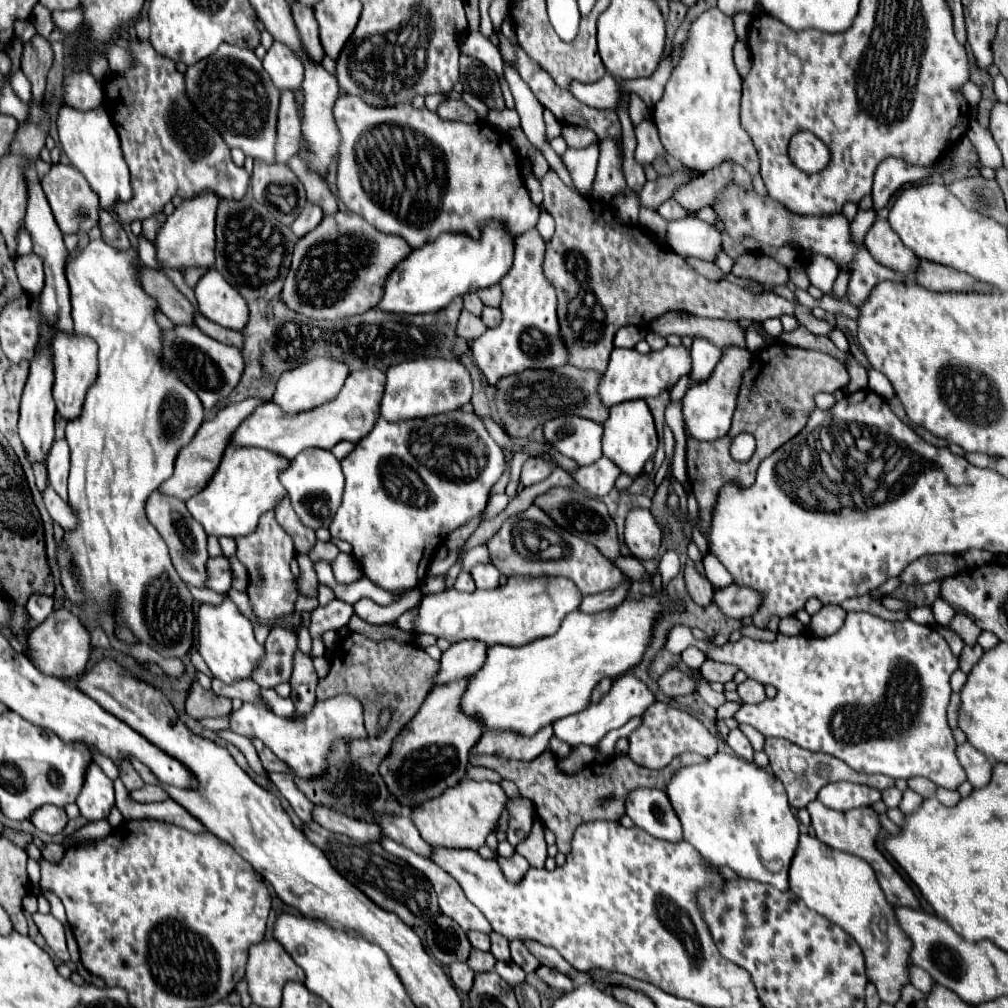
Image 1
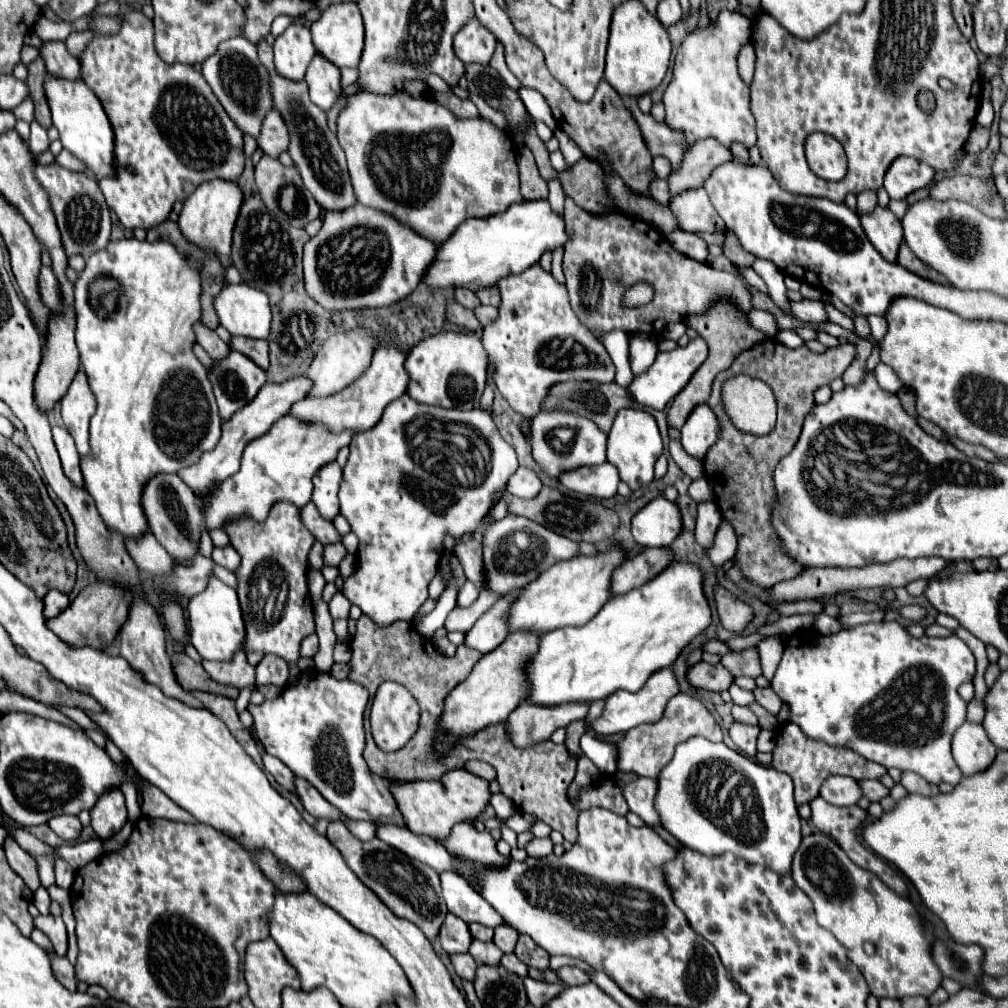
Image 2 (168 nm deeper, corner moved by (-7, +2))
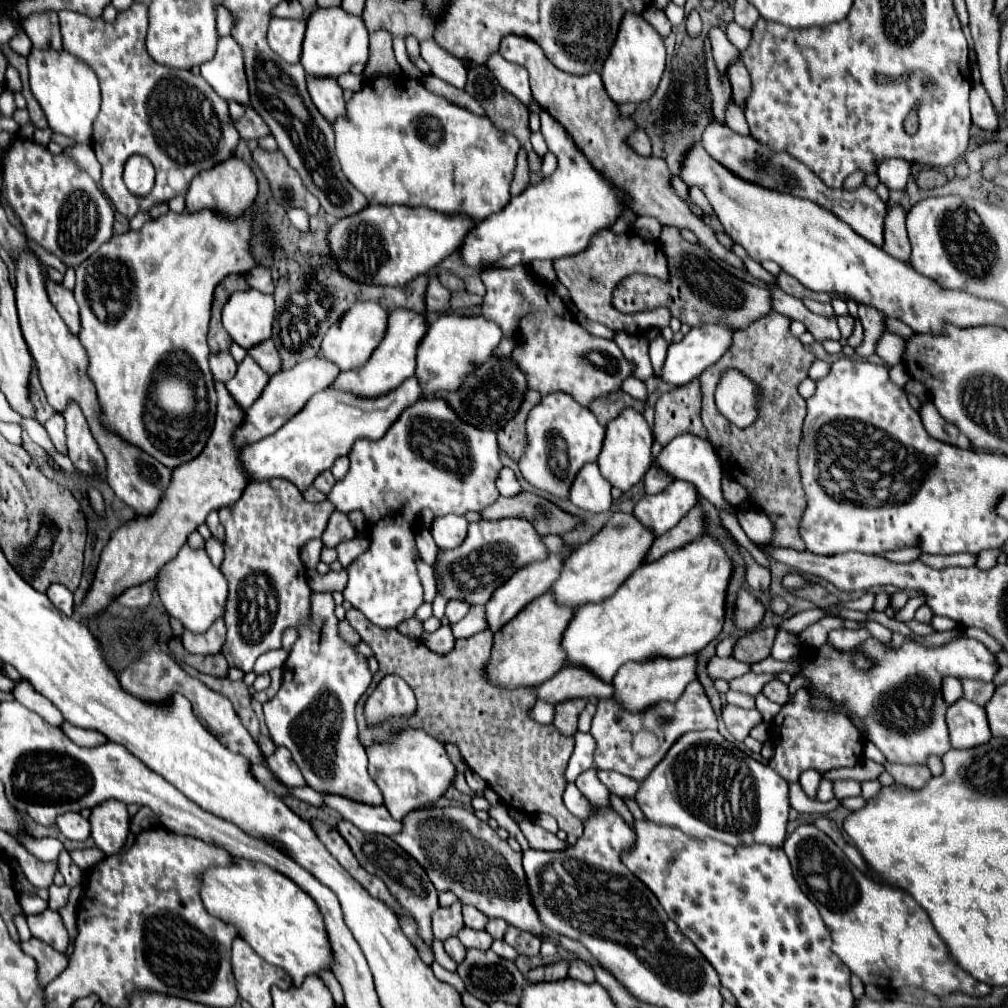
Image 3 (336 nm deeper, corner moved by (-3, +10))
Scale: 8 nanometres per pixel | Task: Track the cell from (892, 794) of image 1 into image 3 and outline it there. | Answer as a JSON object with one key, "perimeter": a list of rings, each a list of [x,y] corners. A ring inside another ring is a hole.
{"perimeter":[[[834,781],[834,795],[836,799],[860,795],[860,783],[858,781]]]}

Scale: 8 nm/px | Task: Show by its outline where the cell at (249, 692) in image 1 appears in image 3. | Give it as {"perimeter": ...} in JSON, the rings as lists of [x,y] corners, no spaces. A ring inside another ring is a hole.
{"perimeter":[[[216,619],[216,623],[212,623],[212,627],[204,633],[204,635],[196,635],[188,629],[184,629],[182,633],[182,643],[190,653],[198,653],[198,655],[216,655],[222,651],[226,639],[226,627],[222,619]]]}

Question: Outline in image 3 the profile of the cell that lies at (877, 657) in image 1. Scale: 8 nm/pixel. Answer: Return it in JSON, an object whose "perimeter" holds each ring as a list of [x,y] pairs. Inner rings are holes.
{"perimeter":[[[872,637],[866,643],[862,643],[860,649],[876,661],[876,667],[872,667],[866,673],[852,667],[850,653],[838,651],[830,645],[824,645],[816,651],[816,659],[804,667],[802,677],[808,677],[818,691],[818,695],[812,693],[814,709],[830,709],[830,711],[838,711],[838,713],[852,711],[864,723],[864,727],[868,731],[868,739],[882,751],[882,755],[890,763],[926,763],[928,755],[932,755],[932,753],[942,757],[952,747],[950,739],[948,739],[948,729],[944,723],[944,713],[946,713],[948,705],[942,699],[942,679],[950,675],[950,677],[972,677],[972,679],[980,679],[980,681],[992,681],[1000,667],[996,655],[992,651],[988,651],[980,641],[970,639],[970,637],[960,637],[938,649],[924,649],[916,643],[906,641],[900,649],[894,649],[894,651],[890,651],[888,647],[884,647],[884,643],[880,643],[878,639]]]}

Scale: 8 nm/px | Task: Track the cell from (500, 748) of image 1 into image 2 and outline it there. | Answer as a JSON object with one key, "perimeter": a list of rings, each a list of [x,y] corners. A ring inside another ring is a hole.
{"perimeter":[[[520,703],[506,721],[506,733],[516,747],[532,747],[550,739],[558,727],[584,719],[588,713],[586,703],[566,703],[560,707],[536,707]]]}

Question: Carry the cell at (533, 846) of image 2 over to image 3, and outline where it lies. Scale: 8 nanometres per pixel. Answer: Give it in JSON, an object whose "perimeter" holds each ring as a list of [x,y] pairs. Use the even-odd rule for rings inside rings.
{"perimeter":[[[522,819],[518,821],[520,831],[524,833],[524,837],[528,839],[530,847],[536,851],[562,851],[566,847],[566,841],[560,841],[556,835],[548,833],[546,829],[538,827],[536,823],[532,823],[530,819]]]}

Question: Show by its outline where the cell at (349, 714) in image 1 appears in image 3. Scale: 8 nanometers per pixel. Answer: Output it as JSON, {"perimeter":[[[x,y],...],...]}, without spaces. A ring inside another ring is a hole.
{"perimeter":[[[312,593],[312,615],[308,617],[308,623],[300,623],[296,631],[298,639],[282,665],[282,687],[274,695],[274,699],[264,703],[270,737],[276,745],[282,745],[292,753],[292,759],[300,767],[306,785],[310,785],[318,793],[334,793],[366,805],[382,805],[380,789],[368,775],[368,759],[362,743],[358,741],[354,717],[354,707],[358,699],[366,693],[372,681],[372,673],[368,669],[368,659],[364,655],[358,655],[354,645],[346,643],[340,637],[332,593]]]}

